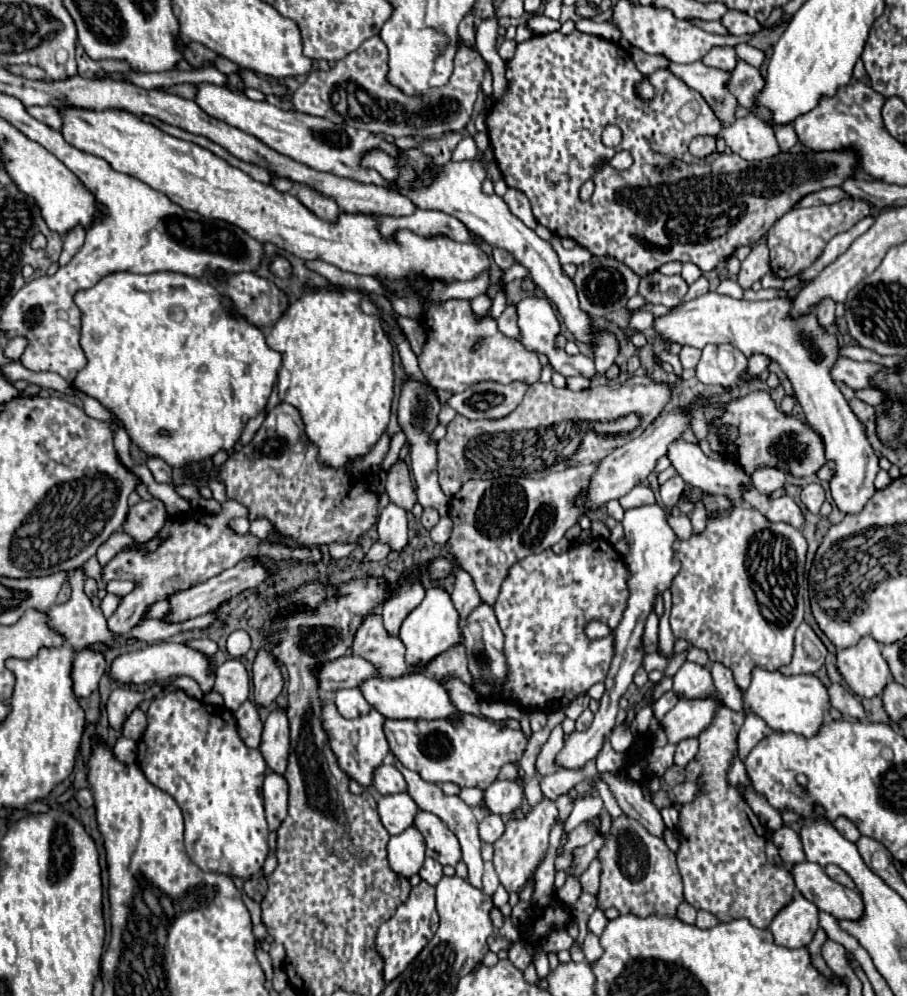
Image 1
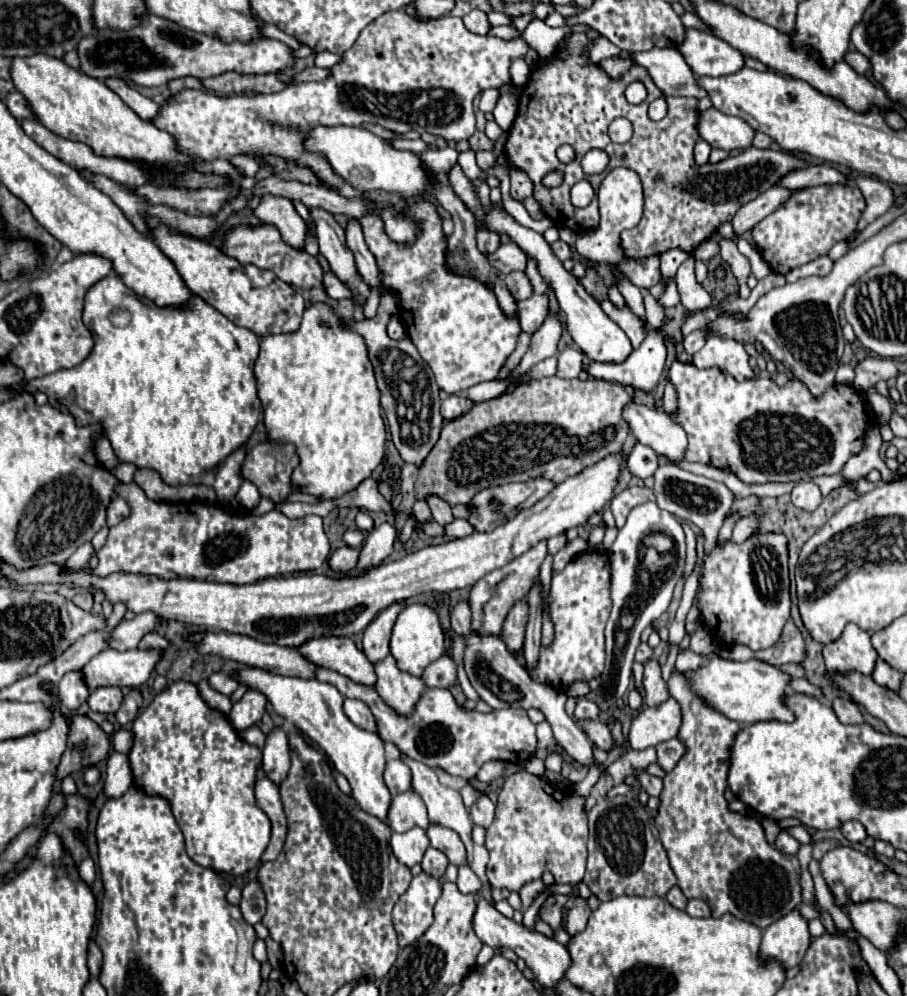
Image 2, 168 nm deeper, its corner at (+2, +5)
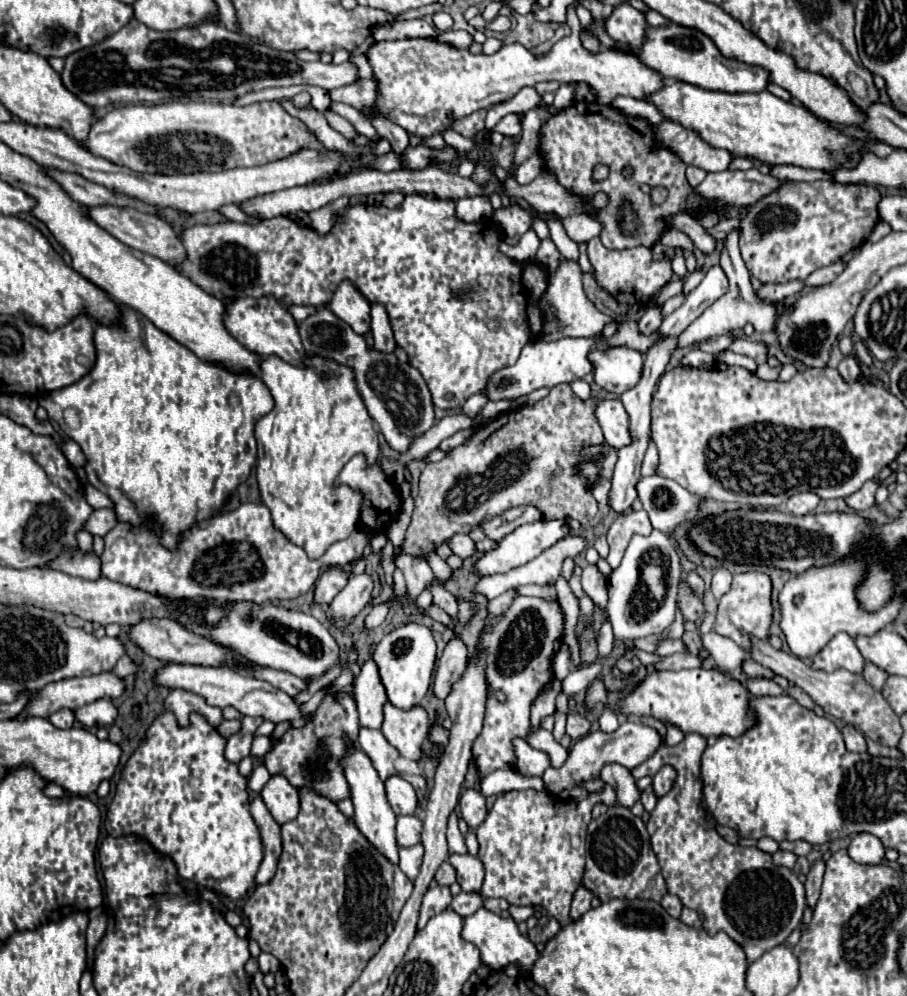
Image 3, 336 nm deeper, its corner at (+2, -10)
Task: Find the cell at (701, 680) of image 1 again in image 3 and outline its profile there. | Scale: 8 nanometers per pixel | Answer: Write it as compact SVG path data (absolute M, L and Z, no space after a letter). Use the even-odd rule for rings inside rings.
M686 734L680 744L662 746L643 764L643 777L655 775L664 764L674 766L678 772L672 790L658 800L650 814L648 834L668 892L678 896L686 908L698 912L710 936L724 930L744 948L748 962L754 962L768 948L782 944L802 924L806 908L804 884L790 868L776 866L770 854L756 846L730 844L716 832L716 820L704 806L700 774L700 760L706 748L708 740L704 736Z

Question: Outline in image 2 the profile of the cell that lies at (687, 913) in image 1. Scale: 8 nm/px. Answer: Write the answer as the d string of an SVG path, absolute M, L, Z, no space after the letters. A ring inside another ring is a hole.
M672 887L668 893L666 893L666 899L668 899L668 903L672 903L676 909L686 909L686 903L688 903L688 899L684 897L684 893L680 891L680 887Z

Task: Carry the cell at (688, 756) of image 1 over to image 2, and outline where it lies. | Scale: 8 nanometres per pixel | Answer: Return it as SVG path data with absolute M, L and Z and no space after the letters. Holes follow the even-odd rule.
M668 739L668 741L664 741L664 743L660 743L658 747L656 747L656 751L658 751L658 765L666 771L666 773L670 773L674 767L676 767L676 763L680 761L680 757L684 755L684 745L678 741L678 739Z

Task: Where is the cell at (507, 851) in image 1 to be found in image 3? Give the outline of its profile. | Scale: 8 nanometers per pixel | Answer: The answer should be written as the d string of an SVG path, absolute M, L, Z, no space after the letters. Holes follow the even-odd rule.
M606 784L600 792L590 792L588 798L582 802L574 800L560 800L558 796L552 796L548 792L536 792L536 790L522 790L522 792L506 792L498 796L494 808L488 812L484 824L476 830L478 842L480 842L480 852L478 858L484 864L484 884L482 884L482 896L484 898L504 898L508 904L516 906L540 906L544 908L550 916L554 916L562 926L568 924L568 912L570 904L574 900L576 890L582 884L582 874L584 874L584 838L587 836L588 824L590 824L590 814L592 808L602 802L606 806L616 804L616 792L610 784Z

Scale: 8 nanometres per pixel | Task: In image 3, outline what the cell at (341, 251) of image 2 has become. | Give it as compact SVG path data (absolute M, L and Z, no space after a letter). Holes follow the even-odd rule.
M350 280L338 284L328 308L354 332L364 336L370 330L370 302Z

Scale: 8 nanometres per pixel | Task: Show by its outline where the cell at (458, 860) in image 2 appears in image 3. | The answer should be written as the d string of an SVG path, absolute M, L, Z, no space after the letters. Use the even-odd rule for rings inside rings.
M452 854L448 856L448 862L454 866L456 876L458 876L458 884L462 886L464 892L478 892L480 884L484 880L484 868L480 864L478 858L470 856L470 854Z

